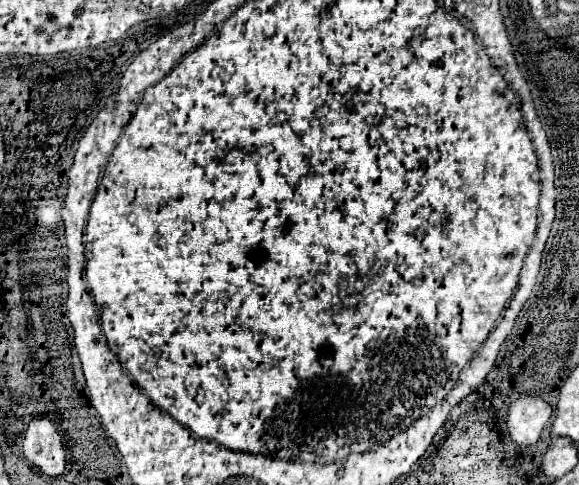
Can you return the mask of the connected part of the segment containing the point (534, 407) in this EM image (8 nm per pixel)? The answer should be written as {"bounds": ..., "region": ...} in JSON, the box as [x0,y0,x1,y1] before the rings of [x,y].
{"bounds":[506,396,552,446],"region":[[[538,396],[514,400],[510,404],[508,412],[510,412],[506,416],[508,434],[510,434],[512,442],[516,442],[518,446],[536,444],[540,440],[540,434],[544,432],[544,428],[548,424],[550,416],[552,416],[550,404],[546,404]]]}

